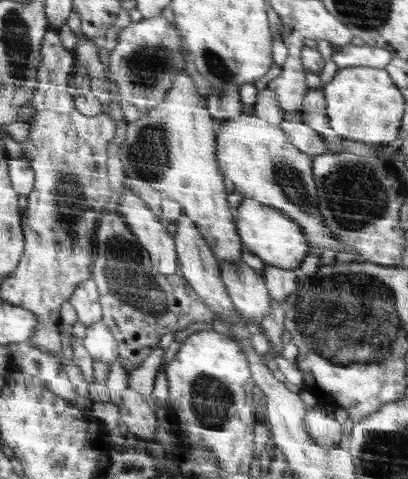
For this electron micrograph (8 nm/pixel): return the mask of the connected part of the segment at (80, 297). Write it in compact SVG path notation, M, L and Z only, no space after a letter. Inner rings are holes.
M88 278L82 283L70 298L69 304L77 314L77 320L86 328L94 325L94 322L103 320L99 294L93 278Z

